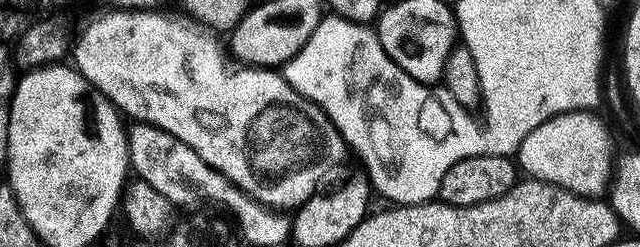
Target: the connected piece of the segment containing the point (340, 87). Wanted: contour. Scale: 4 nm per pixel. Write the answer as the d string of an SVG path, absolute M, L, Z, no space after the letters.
M336 17L322 19L311 41L307 41L304 49L285 64L283 74L304 99L316 103L328 115L346 144L357 150L358 157L365 162L368 182L376 194L378 191L397 207L431 203L440 196L443 177L447 177L452 168L437 163L437 147L421 147L421 131L417 131L417 87L420 82L387 57L372 26Z

